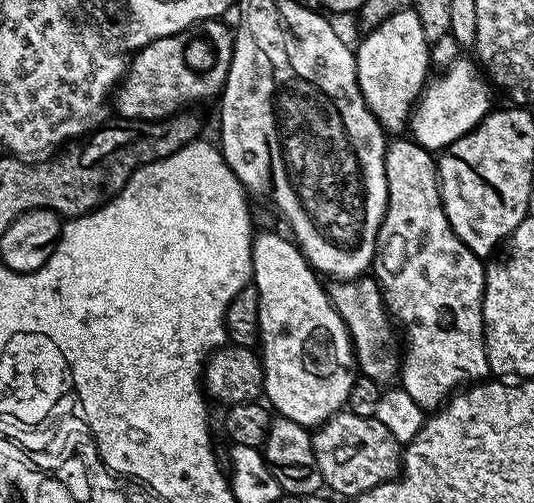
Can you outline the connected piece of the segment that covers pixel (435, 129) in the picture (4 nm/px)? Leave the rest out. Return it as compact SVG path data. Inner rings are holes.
M472 58L456 59L450 67L444 68L437 80L426 86L421 92L411 116L411 135L428 151L440 153L450 147L459 137L483 122L491 110L489 87L491 83L483 74L482 68Z

